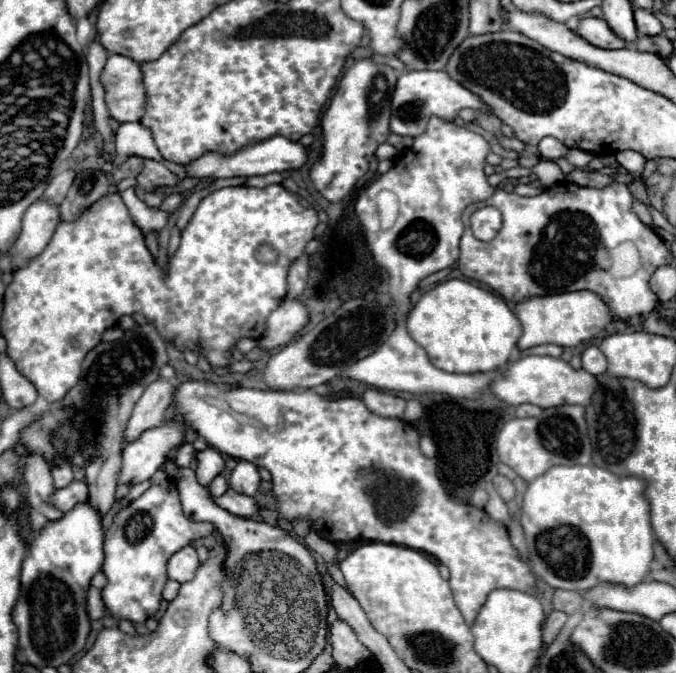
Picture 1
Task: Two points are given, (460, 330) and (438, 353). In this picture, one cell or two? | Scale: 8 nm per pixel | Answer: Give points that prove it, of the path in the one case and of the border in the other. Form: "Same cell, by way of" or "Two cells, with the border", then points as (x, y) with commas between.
Same cell, by way of (449, 343)

